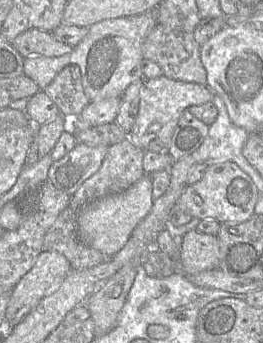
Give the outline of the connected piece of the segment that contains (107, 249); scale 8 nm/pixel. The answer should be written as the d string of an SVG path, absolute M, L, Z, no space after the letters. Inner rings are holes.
M145 173L126 190L105 195L85 205L77 215L78 236L88 246L111 258L125 246L134 228L150 212L153 201L152 179Z

